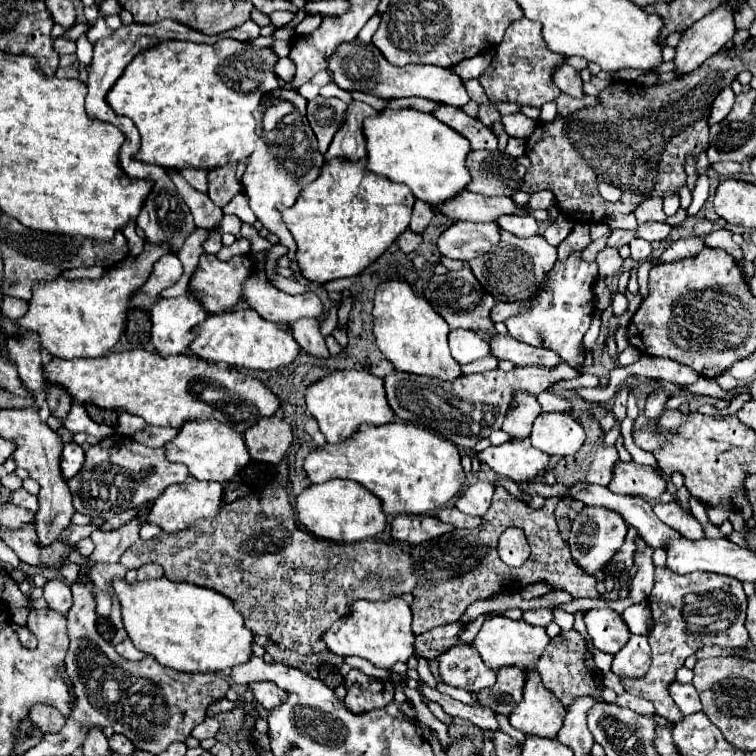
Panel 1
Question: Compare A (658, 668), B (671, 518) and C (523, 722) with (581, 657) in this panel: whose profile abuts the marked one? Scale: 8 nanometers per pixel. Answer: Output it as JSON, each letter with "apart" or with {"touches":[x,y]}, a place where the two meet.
{"A":"apart","B":"apart","C":{"touches":[546,688]}}

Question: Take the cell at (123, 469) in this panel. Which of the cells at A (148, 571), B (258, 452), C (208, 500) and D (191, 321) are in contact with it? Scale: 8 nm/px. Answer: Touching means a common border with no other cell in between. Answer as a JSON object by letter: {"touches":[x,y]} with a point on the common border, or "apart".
{"A":"apart","B":"apart","C":{"touches":[166,488]},"D":"apart"}

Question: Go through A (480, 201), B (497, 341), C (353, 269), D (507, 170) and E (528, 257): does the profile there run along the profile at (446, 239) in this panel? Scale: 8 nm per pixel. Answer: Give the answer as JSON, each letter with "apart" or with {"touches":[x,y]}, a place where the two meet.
{"A":{"touches":[475,221]},"B":"apart","C":"apart","D":"apart","E":{"touches":[498,240]}}

